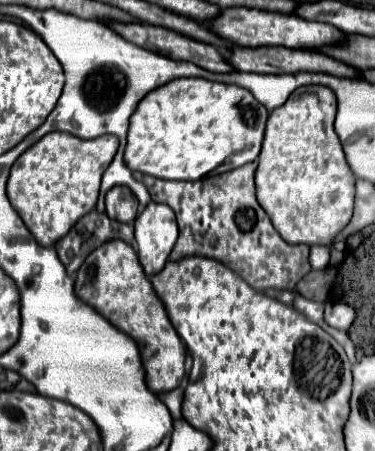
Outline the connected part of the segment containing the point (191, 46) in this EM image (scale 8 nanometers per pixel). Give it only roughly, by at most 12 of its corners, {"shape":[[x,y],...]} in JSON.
{"shape":[[111,23],[153,53],[231,73],[215,45],[145,23]]}

